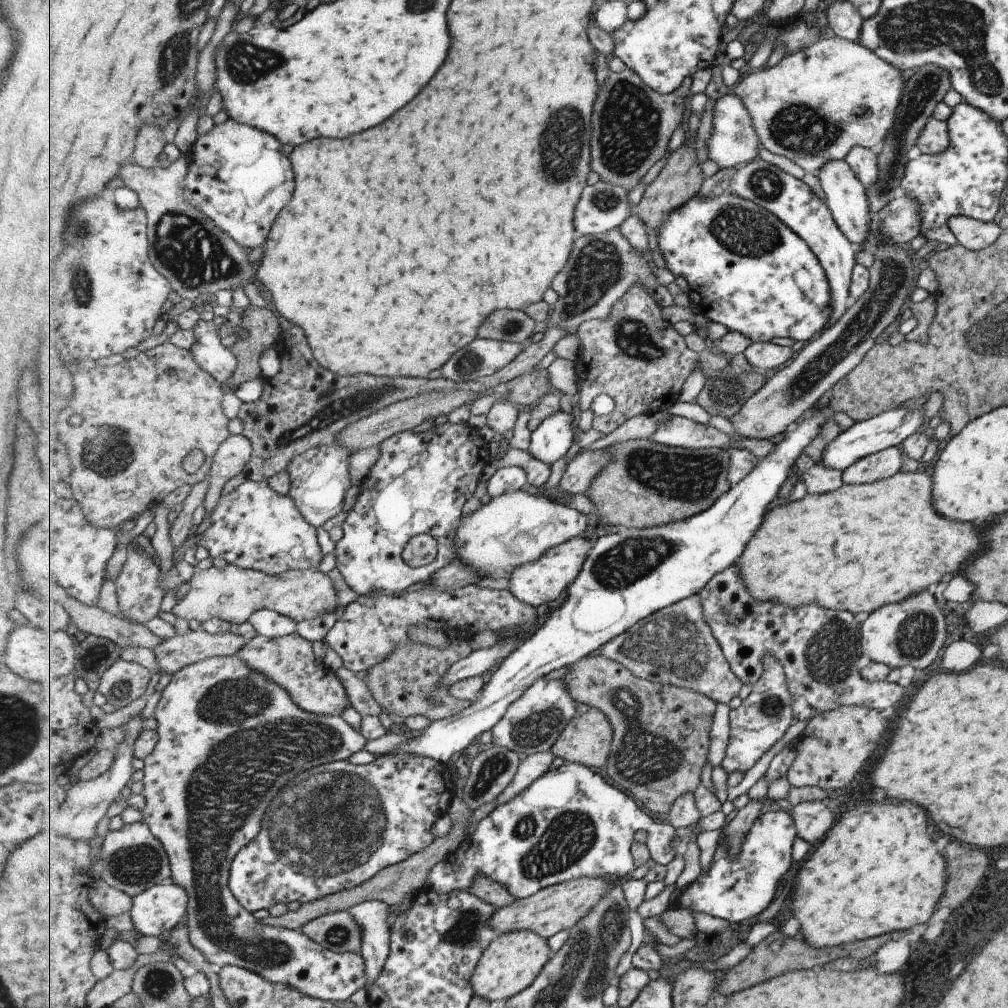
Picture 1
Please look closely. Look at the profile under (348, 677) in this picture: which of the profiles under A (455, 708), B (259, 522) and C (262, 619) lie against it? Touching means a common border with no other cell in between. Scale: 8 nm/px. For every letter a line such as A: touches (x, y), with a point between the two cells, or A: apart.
A: touches (373, 695)
B: apart
C: apart

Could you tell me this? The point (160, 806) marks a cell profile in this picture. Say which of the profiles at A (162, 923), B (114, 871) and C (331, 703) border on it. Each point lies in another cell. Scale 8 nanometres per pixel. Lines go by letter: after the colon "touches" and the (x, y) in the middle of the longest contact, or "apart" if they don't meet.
A: touches (186, 892)
B: touches (162, 846)
C: touches (284, 689)

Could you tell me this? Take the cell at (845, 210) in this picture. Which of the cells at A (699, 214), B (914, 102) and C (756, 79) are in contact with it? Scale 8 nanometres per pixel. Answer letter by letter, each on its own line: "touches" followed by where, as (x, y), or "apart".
A: apart
B: touches (868, 201)
C: touches (826, 163)

